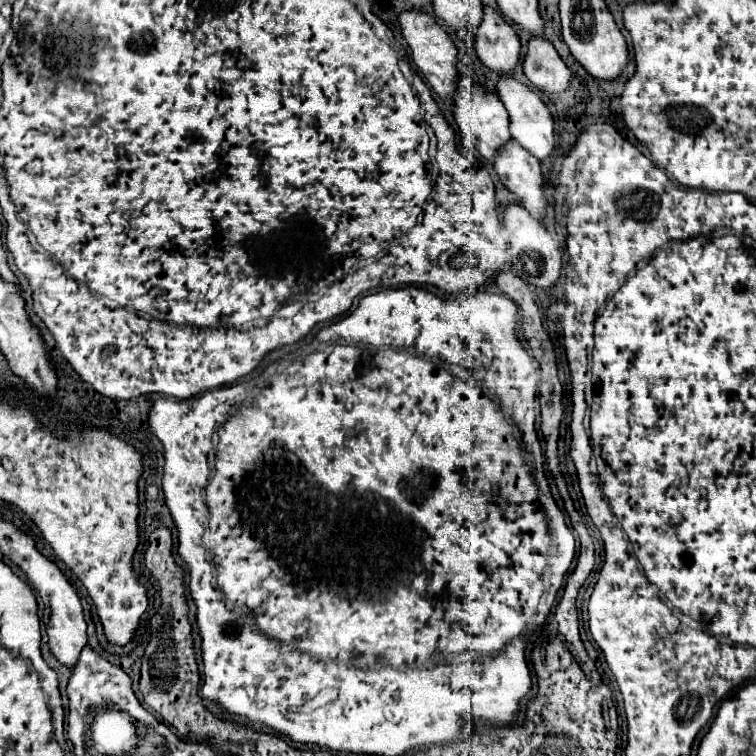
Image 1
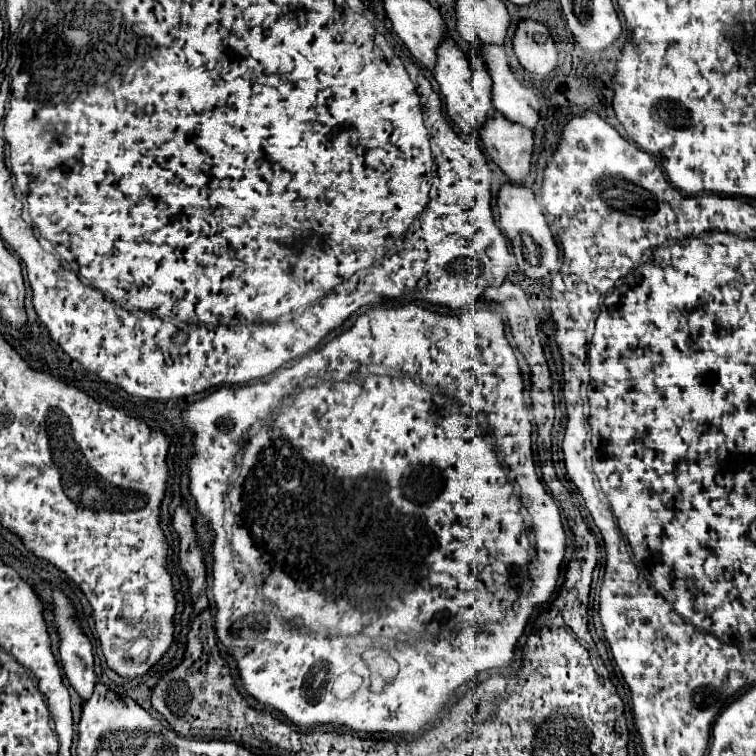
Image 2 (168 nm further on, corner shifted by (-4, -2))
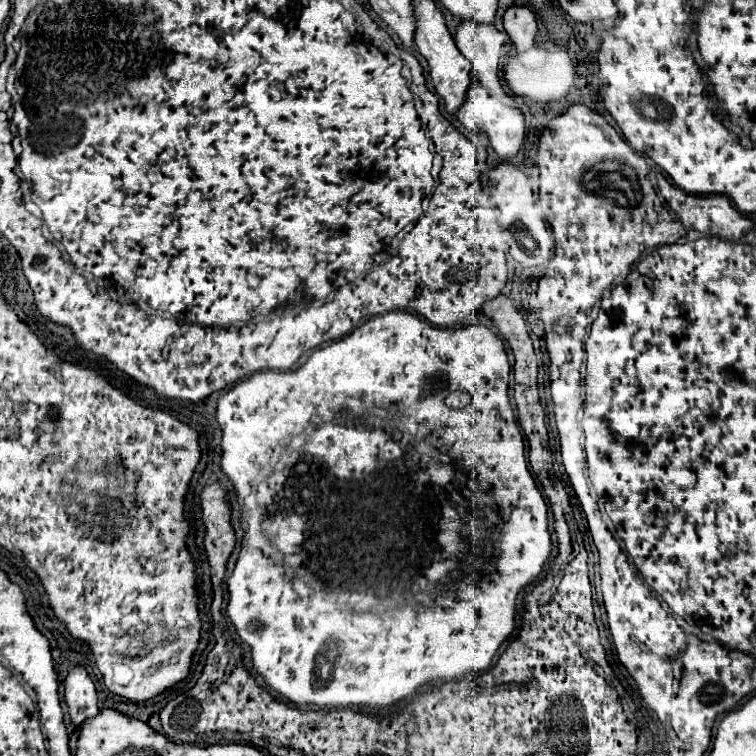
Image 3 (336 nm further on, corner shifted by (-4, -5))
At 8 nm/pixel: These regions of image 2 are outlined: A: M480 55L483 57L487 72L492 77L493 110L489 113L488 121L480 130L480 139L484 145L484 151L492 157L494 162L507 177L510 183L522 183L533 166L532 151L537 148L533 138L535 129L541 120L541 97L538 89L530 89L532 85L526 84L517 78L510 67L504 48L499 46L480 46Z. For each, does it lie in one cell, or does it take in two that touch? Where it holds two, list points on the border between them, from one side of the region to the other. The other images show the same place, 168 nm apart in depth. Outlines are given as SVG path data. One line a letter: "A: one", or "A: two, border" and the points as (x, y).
A: two, border (493, 108), (505, 118), (517, 124), (522, 124), (533, 133)

